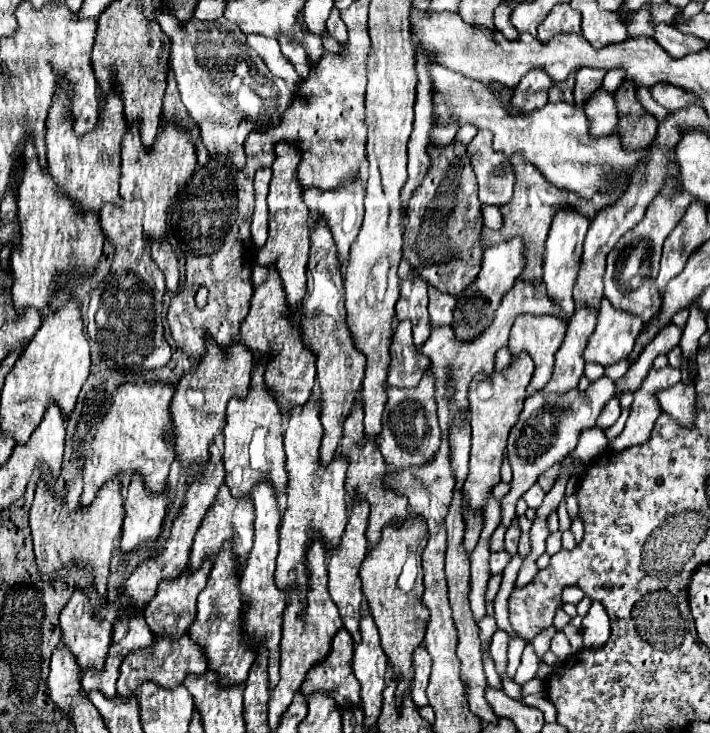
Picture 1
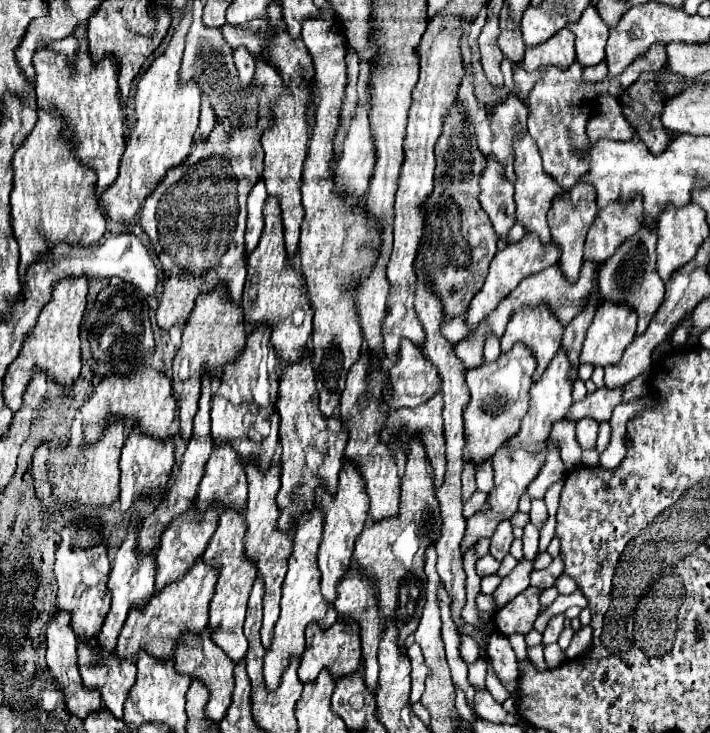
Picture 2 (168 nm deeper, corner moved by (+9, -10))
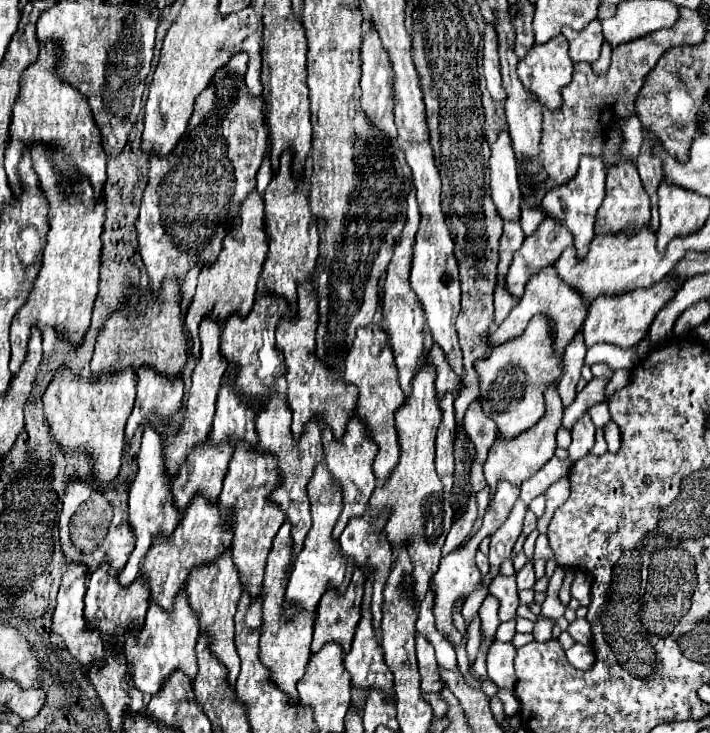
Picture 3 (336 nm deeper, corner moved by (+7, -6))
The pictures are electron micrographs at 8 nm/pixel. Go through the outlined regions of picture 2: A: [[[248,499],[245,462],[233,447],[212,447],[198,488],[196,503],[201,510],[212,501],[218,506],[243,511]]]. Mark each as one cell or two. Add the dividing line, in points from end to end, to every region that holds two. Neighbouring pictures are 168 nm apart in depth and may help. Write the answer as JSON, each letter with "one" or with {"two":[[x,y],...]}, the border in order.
{"A":"one"}

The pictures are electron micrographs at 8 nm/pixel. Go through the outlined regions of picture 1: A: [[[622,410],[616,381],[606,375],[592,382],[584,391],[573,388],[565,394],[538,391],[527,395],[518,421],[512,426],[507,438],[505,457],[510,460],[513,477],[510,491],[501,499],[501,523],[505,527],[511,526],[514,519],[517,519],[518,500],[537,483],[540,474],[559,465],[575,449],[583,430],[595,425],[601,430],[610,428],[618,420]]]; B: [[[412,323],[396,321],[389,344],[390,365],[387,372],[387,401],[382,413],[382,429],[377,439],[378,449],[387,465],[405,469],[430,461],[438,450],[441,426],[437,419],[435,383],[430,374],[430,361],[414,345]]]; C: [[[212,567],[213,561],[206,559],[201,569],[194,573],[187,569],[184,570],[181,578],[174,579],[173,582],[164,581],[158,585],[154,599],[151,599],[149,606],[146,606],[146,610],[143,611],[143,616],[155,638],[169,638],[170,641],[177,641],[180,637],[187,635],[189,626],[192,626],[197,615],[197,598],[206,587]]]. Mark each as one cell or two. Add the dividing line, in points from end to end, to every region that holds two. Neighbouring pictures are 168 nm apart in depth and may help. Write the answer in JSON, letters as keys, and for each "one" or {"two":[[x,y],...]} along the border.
{"A":{"two":[[617,396],[615,395],[602,408],[595,424]]},"B":{"two":[[428,371],[421,376],[414,386],[397,387],[387,385]]},"C":"one"}

